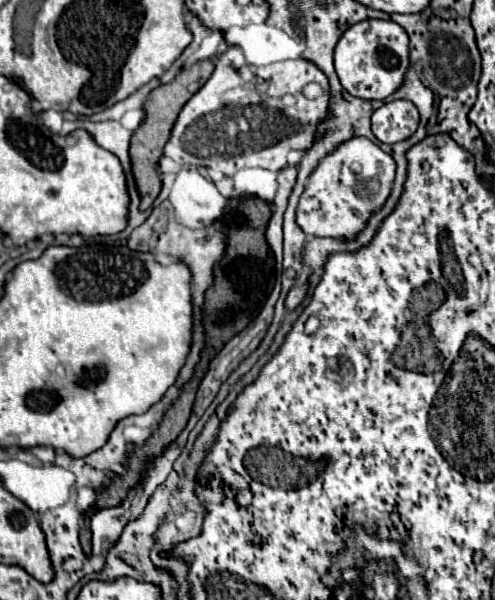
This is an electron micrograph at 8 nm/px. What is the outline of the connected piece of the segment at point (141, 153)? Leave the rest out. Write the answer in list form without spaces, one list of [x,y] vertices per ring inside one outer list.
[[[198,61],[190,69],[182,69],[172,83],[160,85],[154,91],[150,91],[148,101],[144,103],[146,117],[130,139],[130,161],[132,161],[132,175],[136,181],[136,191],[140,193],[140,211],[146,211],[160,193],[160,177],[156,173],[156,167],[158,167],[158,159],[162,157],[162,149],[170,137],[170,131],[174,127],[174,121],[182,105],[208,81],[212,71],[214,71],[212,61]]]

